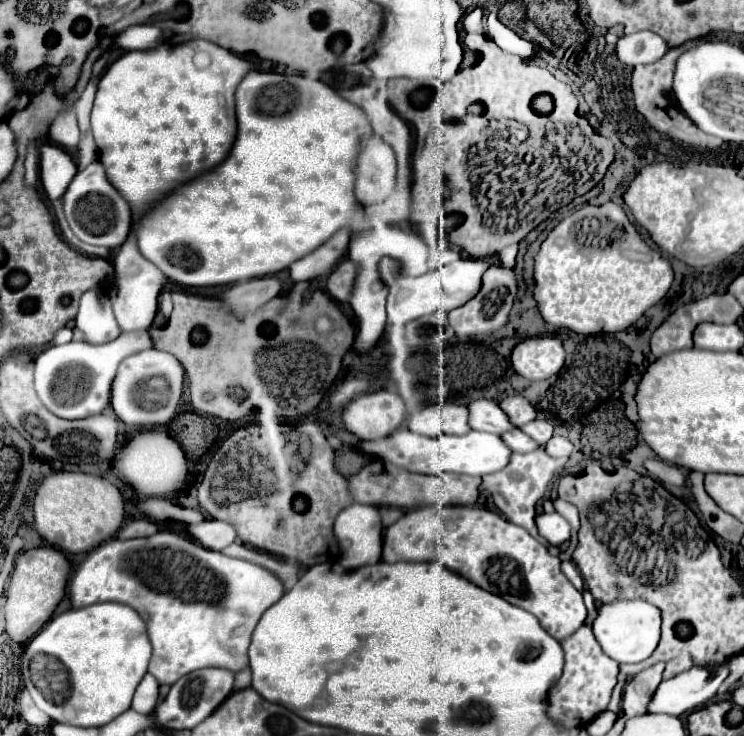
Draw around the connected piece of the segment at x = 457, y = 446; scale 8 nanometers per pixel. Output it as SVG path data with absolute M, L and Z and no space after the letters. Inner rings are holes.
M398 429L392 435L382 439L360 441L356 449L378 459L388 459L396 467L420 475L440 475L440 473L486 475L486 473L500 471L502 467L506 467L510 459L510 449L502 443L502 439L498 435L490 435L482 431L470 431L466 435L426 437L426 435L416 435L408 429Z

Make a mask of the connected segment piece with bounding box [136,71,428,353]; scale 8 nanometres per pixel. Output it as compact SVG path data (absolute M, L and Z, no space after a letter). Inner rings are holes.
M252 71L248 73L242 83L236 89L236 117L238 117L238 135L236 135L236 143L232 147L232 151L228 153L228 157L224 159L222 165L216 165L214 169L186 181L182 187L176 187L174 191L170 191L164 199L160 199L158 203L154 203L152 209L148 209L136 229L136 237L138 237L138 249L140 253L152 261L168 279L180 283L180 285L192 285L192 287L212 287L212 285L228 285L228 283L236 283L236 281L244 281L244 279L254 279L254 277L262 277L262 275L272 275L278 273L280 269L288 267L294 259L300 259L304 253L314 251L314 247L320 247L326 239L330 239L330 235L334 235L334 231L342 229L342 227L350 227L352 231L352 239L350 241L350 259L354 263L358 263L358 275L356 275L356 283L350 295L350 307L358 319L358 331L356 331L356 339L354 339L354 351L356 353L368 353L376 341L380 339L380 335L384 333L384 325L386 325L386 311L384 311L384 303L386 303L386 295L388 295L388 287L382 287L382 283L378 283L380 275L378 275L378 263L382 257L392 257L396 261L402 263L402 273L412 273L416 275L424 275L428 271L428 247L426 243L400 227L388 225L388 223L376 223L368 217L360 217L360 207L358 201L354 199L354 171L352 171L352 161L354 161L354 151L358 151L358 139L362 139L362 135L366 135L366 131L372 131L366 115L352 105L350 101L342 99L332 87L328 87L322 81L316 79L308 79L302 75L278 75L278 73L260 73L260 71Z

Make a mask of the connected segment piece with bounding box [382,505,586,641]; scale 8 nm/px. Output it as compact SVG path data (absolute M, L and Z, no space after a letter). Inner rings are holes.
M428 505L420 509L412 509L404 513L394 525L390 525L384 533L384 547L382 547L382 561L396 563L396 561L442 561L450 571L470 579L472 583L480 585L482 589L506 599L512 605L530 611L540 625L558 641L570 637L584 625L586 607L582 601L582 593L574 589L574 585L566 579L560 571L560 559L550 555L549 543L540 535L534 539L528 535L526 529L506 521L504 517L482 509L482 507L440 507Z

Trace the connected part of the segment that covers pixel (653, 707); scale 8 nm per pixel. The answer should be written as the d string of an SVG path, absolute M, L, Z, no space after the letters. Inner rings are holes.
M708 663L708 669L700 665L692 667L668 681L662 681L648 705L648 711L668 715L682 715L684 711L692 711L710 701L726 677L728 663Z

